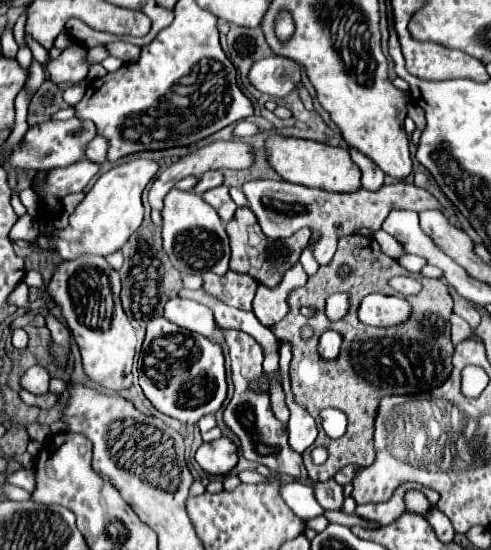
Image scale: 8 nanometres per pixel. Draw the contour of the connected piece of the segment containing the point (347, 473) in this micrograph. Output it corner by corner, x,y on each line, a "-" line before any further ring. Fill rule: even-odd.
345,465
341,471
335,473
335,481
337,481
339,485
347,485
347,483
351,483
353,477
355,477
355,471
357,471
357,469
361,469
361,467
359,467
359,465

